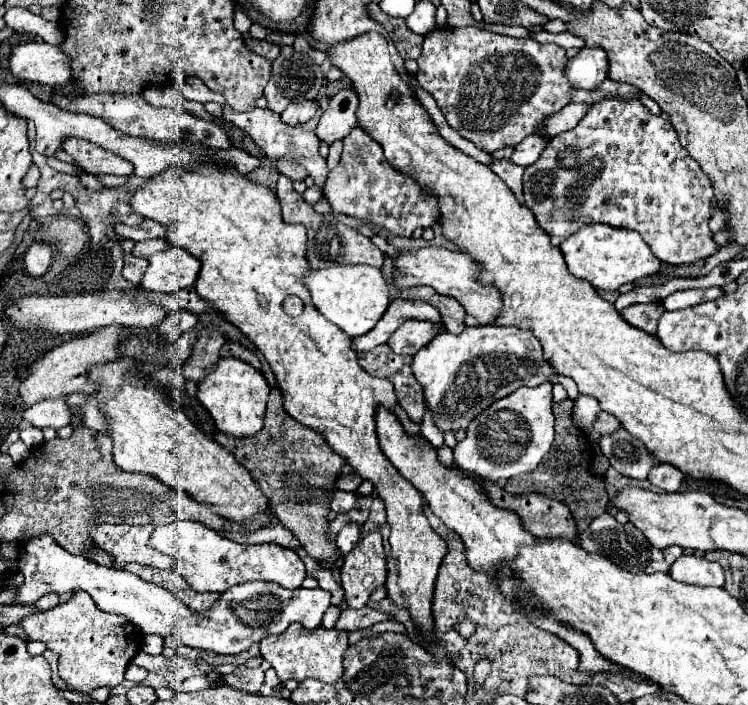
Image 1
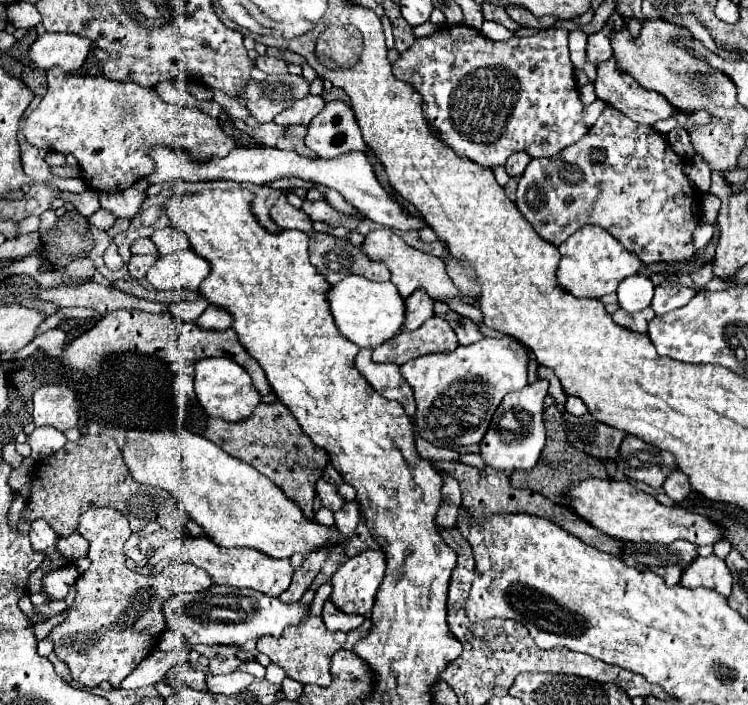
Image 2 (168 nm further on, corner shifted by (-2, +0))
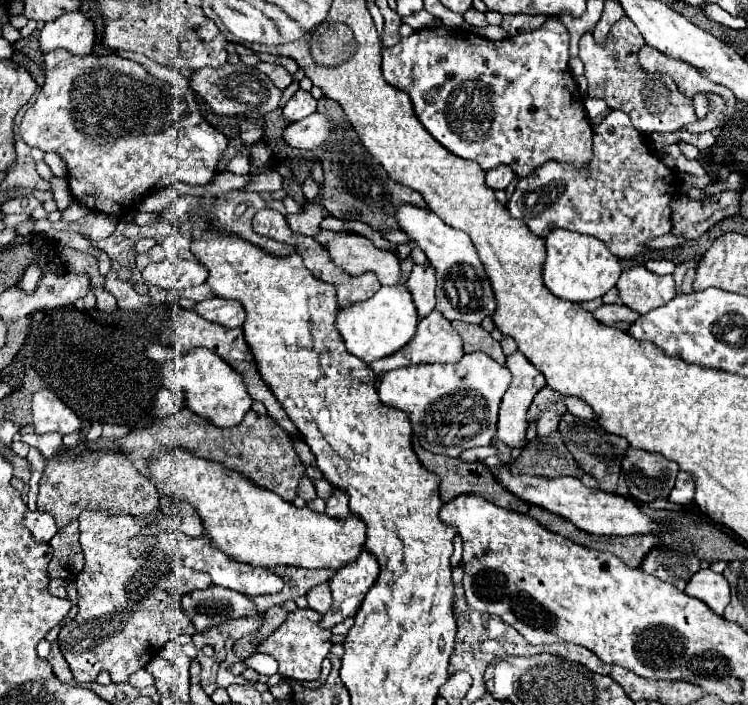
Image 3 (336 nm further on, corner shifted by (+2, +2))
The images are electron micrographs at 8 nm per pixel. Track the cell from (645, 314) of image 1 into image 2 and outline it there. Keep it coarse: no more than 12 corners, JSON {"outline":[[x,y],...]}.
{"outline":[[651,307],[629,313],[617,309],[613,319],[637,333],[647,333],[655,317]]}

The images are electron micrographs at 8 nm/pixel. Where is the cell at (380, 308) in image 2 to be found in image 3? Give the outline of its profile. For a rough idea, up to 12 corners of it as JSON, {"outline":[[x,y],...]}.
{"outline":[[405,285],[341,309],[345,347],[365,363],[389,357],[417,331]]}

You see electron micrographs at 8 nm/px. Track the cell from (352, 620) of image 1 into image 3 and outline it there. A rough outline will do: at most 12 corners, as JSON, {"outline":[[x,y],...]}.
{"outline":[[327,583],[305,593],[309,607],[325,615],[331,607]]}

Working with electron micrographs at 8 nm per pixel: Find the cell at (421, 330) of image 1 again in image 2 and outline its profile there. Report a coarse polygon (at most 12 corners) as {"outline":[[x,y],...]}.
{"outline":[[443,317],[401,333],[373,351],[373,361],[403,365],[425,353],[453,351]]}

